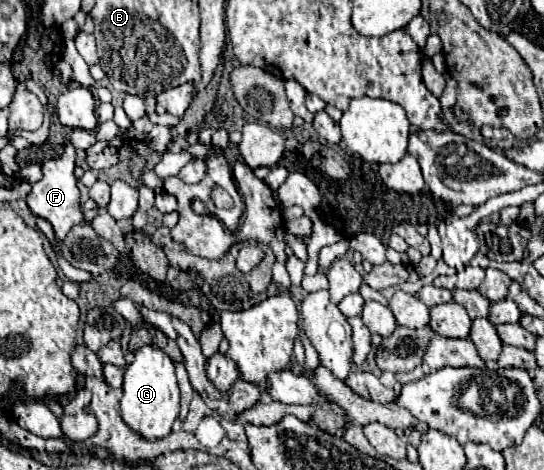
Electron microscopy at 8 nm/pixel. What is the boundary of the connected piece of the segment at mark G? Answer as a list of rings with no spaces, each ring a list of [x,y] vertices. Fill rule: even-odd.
[[[146,344],[134,352],[134,362],[124,370],[124,388],[120,398],[120,412],[124,422],[138,430],[144,438],[164,438],[170,434],[174,420],[178,418],[180,410],[180,390],[174,374],[172,358],[162,352],[158,346]],[[124,404],[124,410],[122,410]]]

